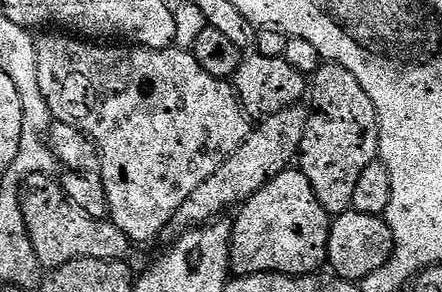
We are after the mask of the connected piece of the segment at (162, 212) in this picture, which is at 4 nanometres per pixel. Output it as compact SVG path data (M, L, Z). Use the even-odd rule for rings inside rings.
M60 31L41 32L35 43L42 99L46 99L55 120L78 127L96 144L100 153L98 172L102 187L106 187L109 218L137 246L163 234L178 207L242 147L249 135L250 118L240 105L235 88L227 80L202 71L189 50L93 43Z

